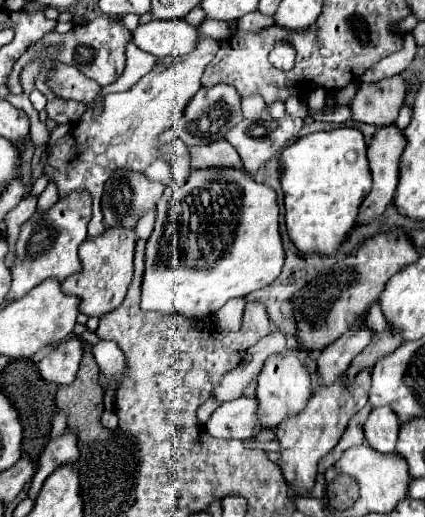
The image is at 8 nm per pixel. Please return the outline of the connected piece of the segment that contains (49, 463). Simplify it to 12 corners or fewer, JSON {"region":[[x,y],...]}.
{"region":[[69,426],[45,446],[29,498],[47,476],[79,458],[77,434]]}

